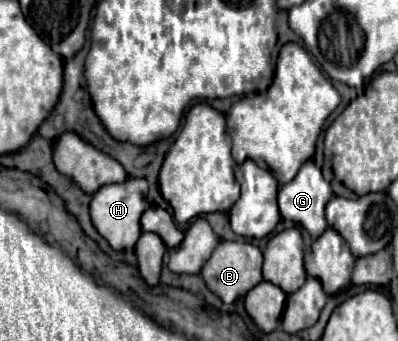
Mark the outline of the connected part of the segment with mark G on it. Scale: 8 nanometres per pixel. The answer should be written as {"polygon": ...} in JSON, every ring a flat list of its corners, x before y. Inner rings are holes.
{"polygon":[[312,160,302,164,296,178,292,182,280,186,280,190,278,190,278,206,280,206,282,218,300,224,312,236,312,240,316,240,328,228,326,218,324,218,324,206,330,198,332,198,330,184,322,178,322,170]]}

